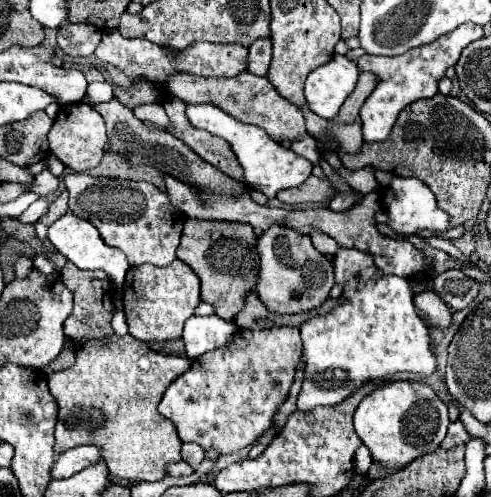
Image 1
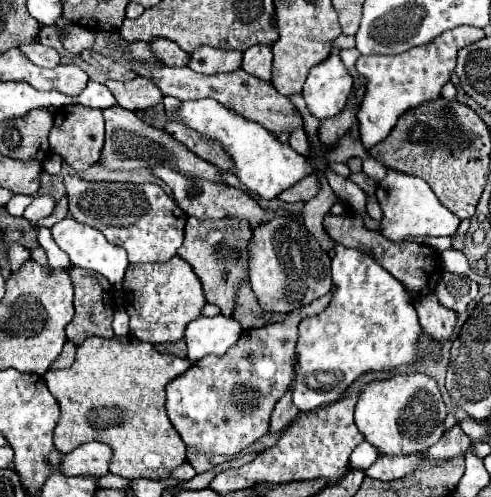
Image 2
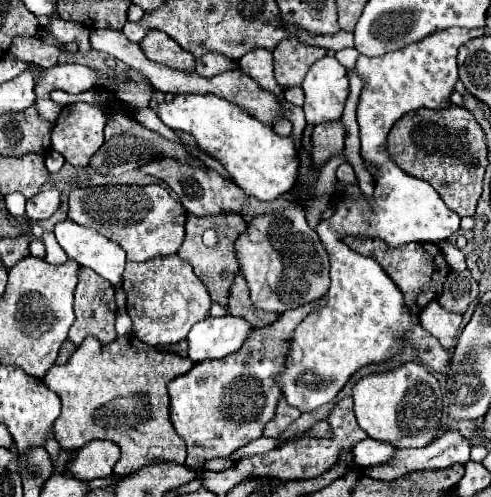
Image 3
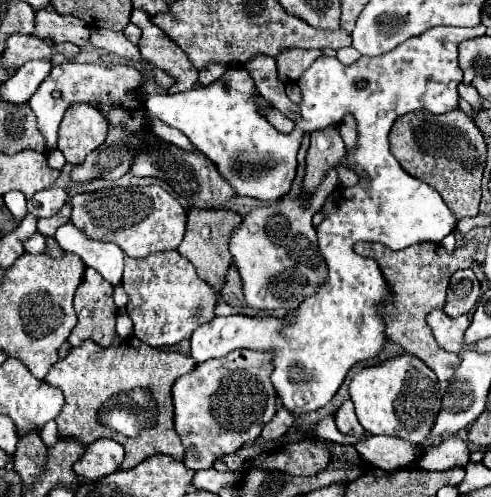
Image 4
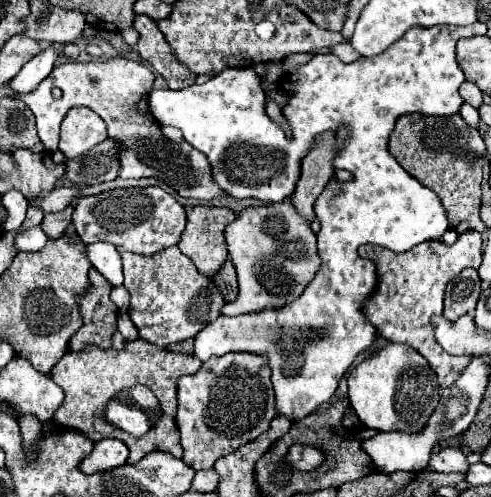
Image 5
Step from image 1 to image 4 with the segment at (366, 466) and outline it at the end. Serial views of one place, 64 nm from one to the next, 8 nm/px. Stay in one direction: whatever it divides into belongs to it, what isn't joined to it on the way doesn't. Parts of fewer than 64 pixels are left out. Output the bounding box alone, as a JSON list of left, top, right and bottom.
[354,436,418,472]

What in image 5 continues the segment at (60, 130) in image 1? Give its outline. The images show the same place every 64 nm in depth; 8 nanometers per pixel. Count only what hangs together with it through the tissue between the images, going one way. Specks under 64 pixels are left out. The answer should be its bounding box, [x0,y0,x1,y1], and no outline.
[60,106,108,158]

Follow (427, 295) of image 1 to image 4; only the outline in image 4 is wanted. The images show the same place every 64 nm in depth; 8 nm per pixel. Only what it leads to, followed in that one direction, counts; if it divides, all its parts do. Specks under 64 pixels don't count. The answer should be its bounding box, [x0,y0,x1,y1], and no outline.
[426,310,470,354]

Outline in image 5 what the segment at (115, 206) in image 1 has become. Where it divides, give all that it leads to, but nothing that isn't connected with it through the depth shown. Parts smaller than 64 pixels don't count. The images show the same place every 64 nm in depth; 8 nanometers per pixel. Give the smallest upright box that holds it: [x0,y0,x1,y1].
[72,186,186,256]

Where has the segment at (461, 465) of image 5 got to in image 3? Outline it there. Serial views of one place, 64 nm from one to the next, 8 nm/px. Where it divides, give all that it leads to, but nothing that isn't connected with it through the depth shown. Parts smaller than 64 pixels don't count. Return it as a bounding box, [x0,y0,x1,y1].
[365,430,470,481]

